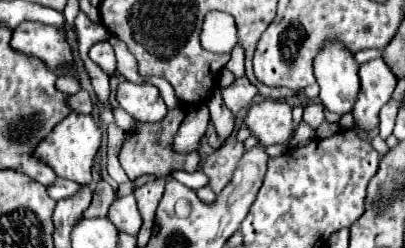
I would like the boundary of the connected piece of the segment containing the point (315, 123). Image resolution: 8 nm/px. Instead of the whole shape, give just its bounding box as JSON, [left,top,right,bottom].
[304,104,324,128]

